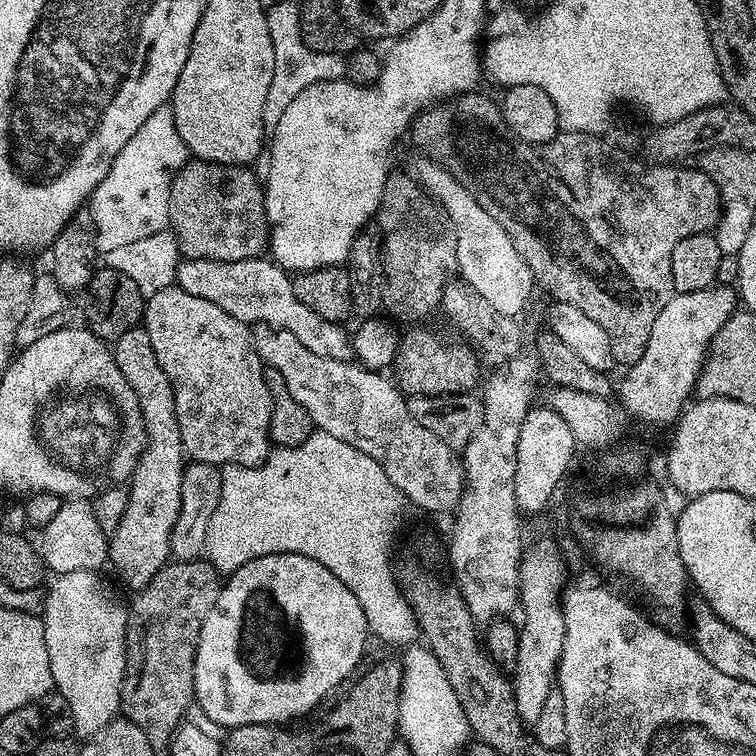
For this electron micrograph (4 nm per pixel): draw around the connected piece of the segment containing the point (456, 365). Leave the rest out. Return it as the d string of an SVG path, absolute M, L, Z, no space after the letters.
M428 326L409 327L412 329L399 337L399 348L394 361L394 371L396 370L397 376L395 379L398 381L399 391L408 396L435 398L471 393L472 387L476 383L477 387L482 380L480 360L475 356L477 353L467 343L455 348L454 345L447 344L438 333L424 327Z

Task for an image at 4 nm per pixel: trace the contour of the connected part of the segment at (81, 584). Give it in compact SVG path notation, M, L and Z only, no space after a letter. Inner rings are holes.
M71 571L59 576L42 604L53 687L68 707L75 735L88 736L84 738L98 736L119 715L125 676L125 630L130 612L100 575L97 571Z

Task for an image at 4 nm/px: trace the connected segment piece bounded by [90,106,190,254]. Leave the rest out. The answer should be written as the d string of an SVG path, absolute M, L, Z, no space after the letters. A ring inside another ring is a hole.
M171 107L154 110L146 122L118 150L106 178L90 197L92 216L96 220L96 247L101 253L132 245L142 238L167 229L172 218L172 180L189 163L188 147L176 129Z

